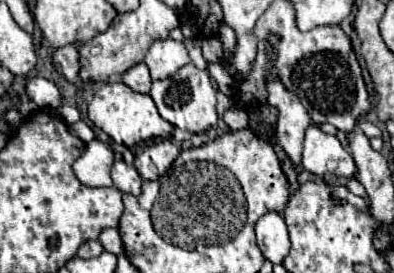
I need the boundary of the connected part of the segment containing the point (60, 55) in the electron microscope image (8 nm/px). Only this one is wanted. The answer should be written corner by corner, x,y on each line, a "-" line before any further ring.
77,44
71,46
63,46
59,50
55,50
53,54
53,62
57,64
57,68
61,70
61,74
73,82
79,88
87,88
89,84
83,84
79,80
79,52
77,52

